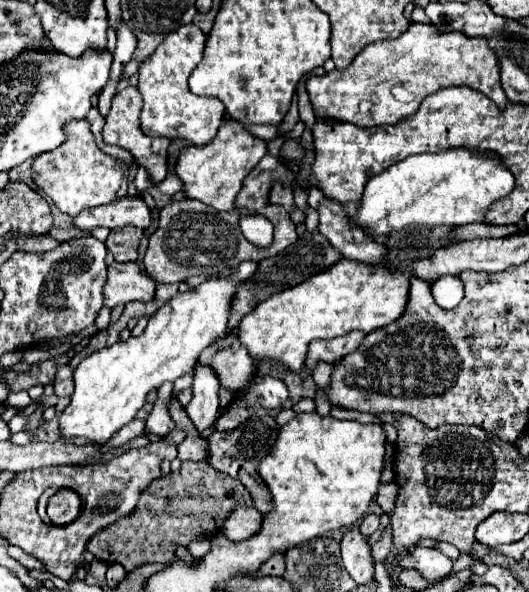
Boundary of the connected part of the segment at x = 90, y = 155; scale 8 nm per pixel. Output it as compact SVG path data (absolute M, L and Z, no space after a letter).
M78 119L66 123L66 141L58 149L52 149L34 159L32 181L54 201L62 213L74 217L84 209L92 209L124 197L128 191L128 165L102 153L96 147L90 123L86 119Z

